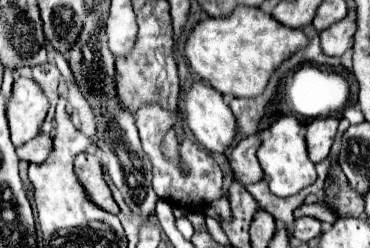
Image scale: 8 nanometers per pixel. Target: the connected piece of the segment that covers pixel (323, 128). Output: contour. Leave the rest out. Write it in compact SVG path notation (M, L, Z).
M320 118L308 124L306 132L308 156L314 164L322 162L328 156L336 132L338 132L338 118Z

